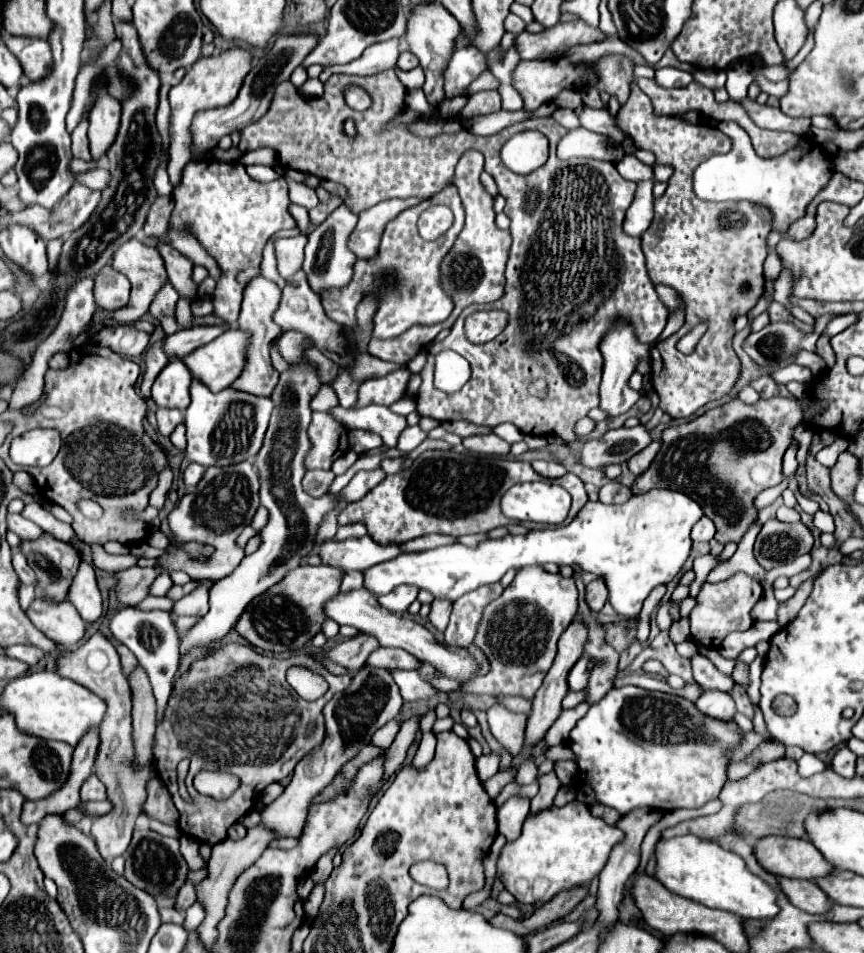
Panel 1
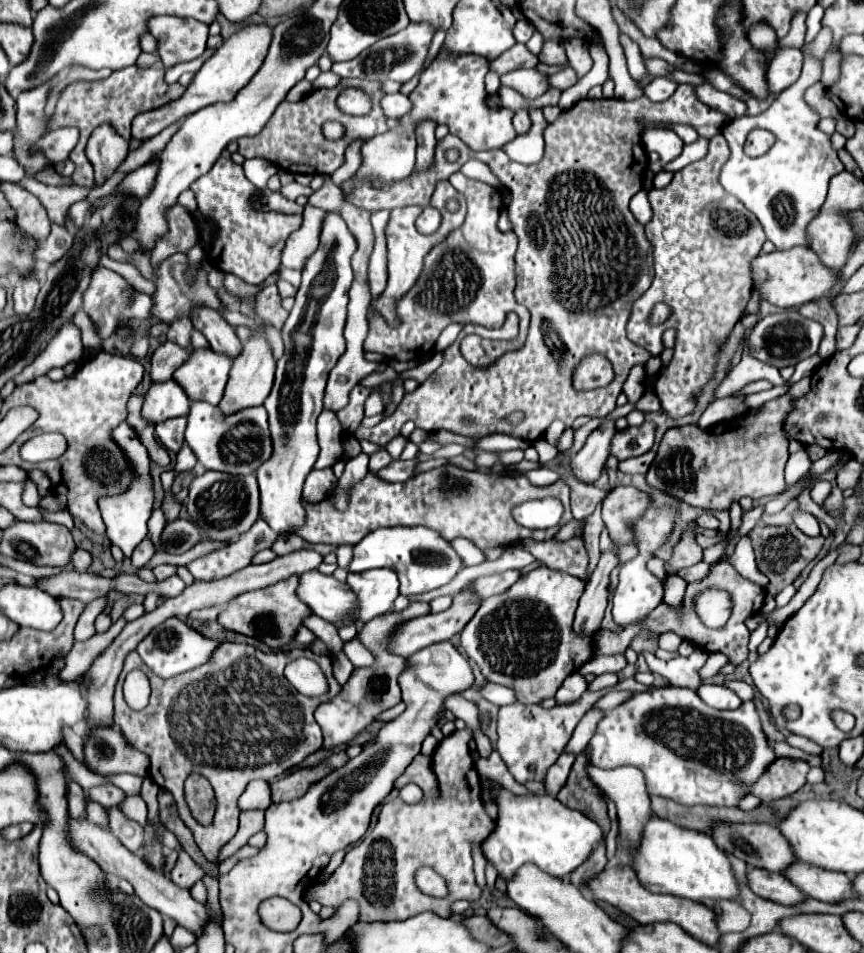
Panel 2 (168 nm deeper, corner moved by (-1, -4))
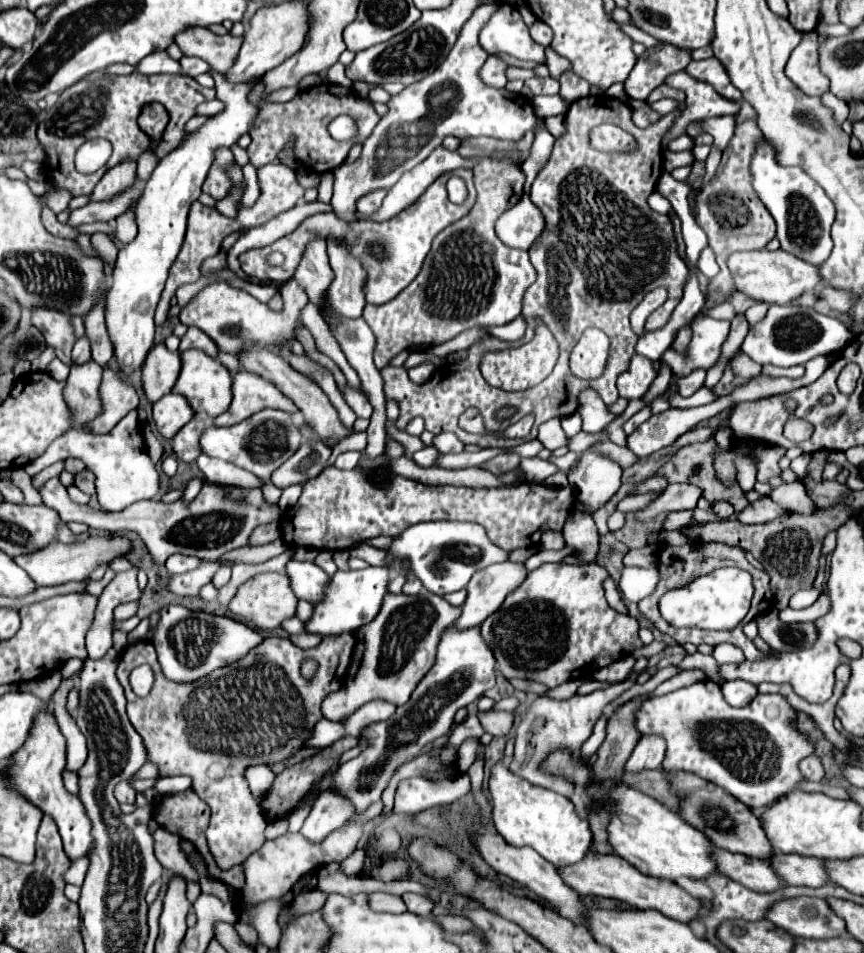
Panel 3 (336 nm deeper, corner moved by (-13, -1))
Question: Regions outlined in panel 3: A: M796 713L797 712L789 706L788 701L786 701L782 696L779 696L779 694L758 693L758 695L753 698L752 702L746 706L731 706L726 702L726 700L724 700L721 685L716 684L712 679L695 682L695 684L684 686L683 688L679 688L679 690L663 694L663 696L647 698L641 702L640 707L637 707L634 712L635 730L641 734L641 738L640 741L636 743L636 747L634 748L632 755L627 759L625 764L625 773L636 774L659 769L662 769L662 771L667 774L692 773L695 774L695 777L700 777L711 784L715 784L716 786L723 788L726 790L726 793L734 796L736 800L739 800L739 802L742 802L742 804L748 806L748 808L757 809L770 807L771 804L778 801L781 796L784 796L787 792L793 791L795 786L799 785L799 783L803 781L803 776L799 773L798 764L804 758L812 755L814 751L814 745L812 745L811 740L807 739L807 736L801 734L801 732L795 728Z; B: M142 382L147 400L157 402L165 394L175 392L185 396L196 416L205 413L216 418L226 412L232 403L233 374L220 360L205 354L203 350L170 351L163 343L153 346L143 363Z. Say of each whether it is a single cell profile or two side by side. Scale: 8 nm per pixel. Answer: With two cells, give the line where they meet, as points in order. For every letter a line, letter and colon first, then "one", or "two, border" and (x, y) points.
A: two, border (641, 737), (659, 736), (662, 739), (665, 744), (662, 768)
B: two, border (181, 353), (181, 368), (173, 385), (173, 391)

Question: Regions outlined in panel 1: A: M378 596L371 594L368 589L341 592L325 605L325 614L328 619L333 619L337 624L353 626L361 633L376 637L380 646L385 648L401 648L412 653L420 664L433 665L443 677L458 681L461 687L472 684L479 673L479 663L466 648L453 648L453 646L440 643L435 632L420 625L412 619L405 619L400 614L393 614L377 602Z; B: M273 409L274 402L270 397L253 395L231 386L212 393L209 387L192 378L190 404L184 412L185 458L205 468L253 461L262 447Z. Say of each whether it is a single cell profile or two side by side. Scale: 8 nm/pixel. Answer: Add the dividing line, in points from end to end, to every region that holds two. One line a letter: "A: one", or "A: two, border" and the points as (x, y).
A: one
B: one

